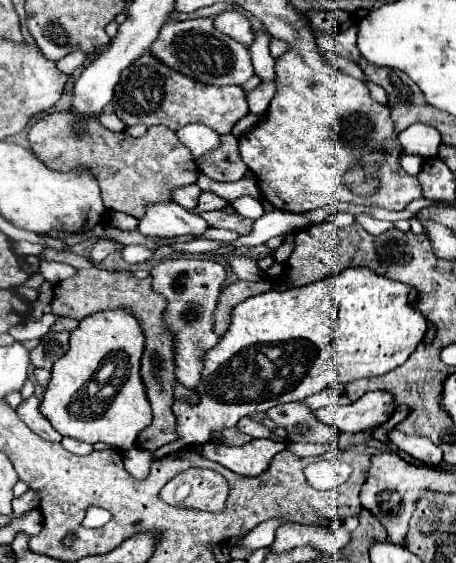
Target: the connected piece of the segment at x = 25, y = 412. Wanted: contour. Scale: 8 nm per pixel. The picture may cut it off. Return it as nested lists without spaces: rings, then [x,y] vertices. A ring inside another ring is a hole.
[[[31,395],[29,399],[23,399],[21,401],[21,405],[17,407],[17,415],[19,415],[19,419],[33,431],[33,433],[37,433],[39,437],[43,437],[43,439],[47,439],[47,441],[61,441],[61,433],[57,433],[55,429],[53,429],[53,425],[49,423],[49,419],[39,411],[39,405],[41,405],[41,401],[35,397],[35,395]]]

